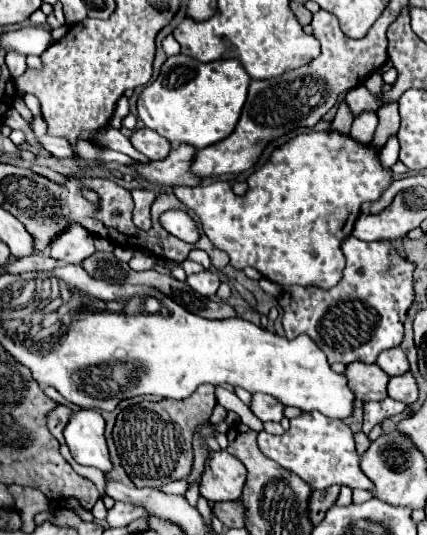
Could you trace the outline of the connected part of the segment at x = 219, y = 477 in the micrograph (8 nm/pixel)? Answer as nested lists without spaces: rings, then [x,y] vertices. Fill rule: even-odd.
[[[211,452],[201,476],[201,494],[209,502],[239,500],[247,480],[247,468],[229,452]]]

